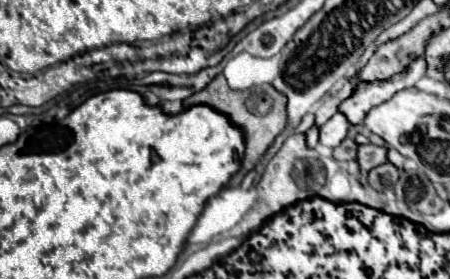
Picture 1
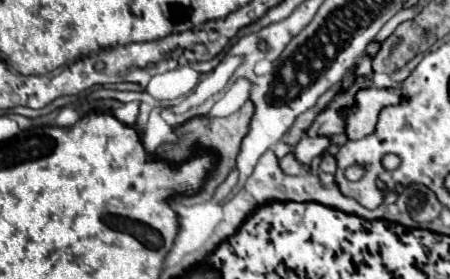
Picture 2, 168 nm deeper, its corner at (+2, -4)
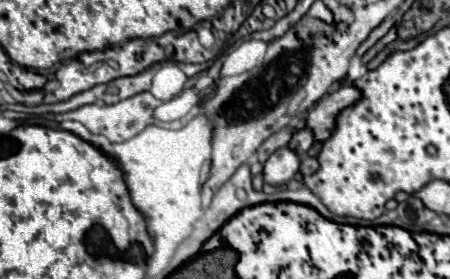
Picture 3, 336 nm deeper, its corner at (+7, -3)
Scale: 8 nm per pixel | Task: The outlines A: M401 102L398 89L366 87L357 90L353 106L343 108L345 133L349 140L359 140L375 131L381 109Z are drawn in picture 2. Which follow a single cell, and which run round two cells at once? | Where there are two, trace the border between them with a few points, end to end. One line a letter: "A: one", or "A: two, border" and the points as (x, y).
A: one

